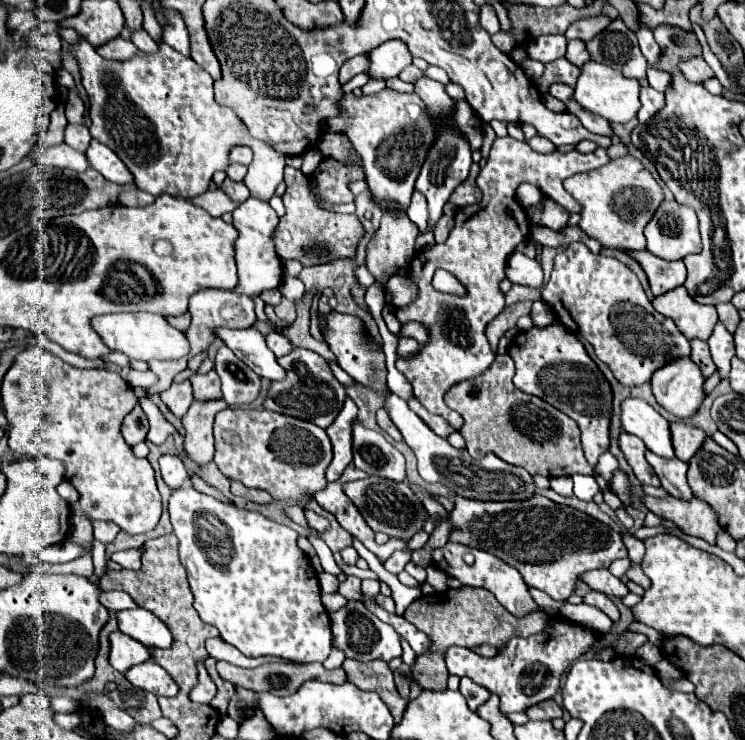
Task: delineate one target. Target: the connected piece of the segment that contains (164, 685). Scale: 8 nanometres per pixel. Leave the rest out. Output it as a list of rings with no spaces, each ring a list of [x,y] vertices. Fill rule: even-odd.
[[[145,661],[141,665],[131,667],[125,673],[125,677],[131,681],[131,685],[135,685],[139,689],[145,689],[145,691],[151,691],[157,697],[159,695],[175,697],[179,693],[179,687],[173,681],[173,677],[161,665],[157,665],[155,661],[149,661],[149,663]]]

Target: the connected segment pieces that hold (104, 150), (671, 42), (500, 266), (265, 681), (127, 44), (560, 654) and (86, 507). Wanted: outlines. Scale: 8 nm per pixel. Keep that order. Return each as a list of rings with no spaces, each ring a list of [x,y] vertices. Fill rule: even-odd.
[[[97,139],[91,141],[89,149],[87,149],[87,161],[93,169],[97,169],[105,179],[125,185],[125,183],[133,183],[133,175],[125,169],[125,163],[103,143],[99,143]]]
[[[655,27],[655,39],[663,51],[657,69],[679,71],[679,63],[691,59],[691,55],[701,55],[703,45],[693,31],[681,31],[681,27]]]
[[[497,137],[495,143],[493,143],[493,147],[491,147],[491,153],[489,153],[489,159],[487,159],[485,167],[481,169],[481,173],[475,179],[477,187],[483,193],[481,203],[457,209],[457,213],[455,213],[455,225],[453,225],[453,229],[449,233],[449,241],[445,241],[443,245],[435,245],[433,249],[429,249],[425,253],[417,253],[413,257],[411,265],[409,265],[409,273],[411,273],[413,281],[419,287],[419,299],[415,303],[411,303],[409,307],[403,307],[403,311],[397,311],[397,319],[401,323],[413,321],[413,319],[425,323],[429,327],[429,331],[431,331],[431,341],[427,341],[421,347],[419,355],[413,361],[397,361],[397,369],[411,381],[415,397],[431,413],[441,415],[443,419],[447,419],[453,425],[453,429],[459,429],[463,425],[463,421],[461,421],[459,413],[455,413],[453,409],[449,409],[443,403],[443,395],[455,383],[459,383],[463,379],[475,379],[477,375],[483,375],[493,365],[495,353],[491,351],[489,341],[485,337],[485,327],[487,327],[489,321],[493,321],[505,309],[505,293],[499,289],[499,283],[505,279],[507,259],[515,251],[515,245],[519,245],[519,243],[523,243],[523,241],[529,239],[529,217],[527,217],[527,211],[515,199],[517,187],[527,181],[527,183],[535,185],[537,189],[546,189],[546,195],[564,207],[569,213],[579,213],[581,207],[579,207],[579,203],[563,187],[564,180],[567,177],[571,177],[571,175],[575,175],[575,173],[597,169],[597,167],[605,165],[607,161],[609,161],[609,157],[607,157],[605,149],[601,149],[601,147],[595,149],[593,153],[579,153],[579,151],[573,149],[569,153],[549,153],[549,155],[543,155],[543,153],[533,151],[525,141],[517,141],[513,137],[503,137],[503,139]],[[435,269],[445,269],[445,271],[453,273],[467,287],[467,295],[463,299],[459,299],[457,295],[447,295],[447,293],[435,291],[433,285],[431,285]]]
[[[219,661],[217,663],[217,671],[223,679],[231,681],[233,685],[237,687],[245,687],[245,689],[253,689],[255,693],[261,693],[261,691],[269,691],[273,695],[293,695],[305,681],[309,679],[317,679],[317,681],[327,681],[327,683],[345,683],[349,681],[347,675],[345,675],[345,669],[339,667],[339,669],[333,669],[333,671],[327,671],[321,663],[283,663],[283,661],[275,661],[275,663],[265,663],[257,669],[241,669],[241,667],[235,667],[231,663],[225,663],[225,661]]]
[[[113,39],[111,43],[105,43],[103,47],[99,47],[97,51],[105,59],[113,59],[113,61],[125,61],[139,53],[139,49],[131,41],[125,41],[125,39]]]
[[[557,617],[553,625],[531,637],[515,637],[507,643],[503,651],[499,651],[495,657],[487,659],[471,649],[465,647],[449,647],[445,651],[445,663],[451,675],[457,677],[471,677],[475,683],[487,687],[491,693],[497,693],[501,699],[501,711],[513,713],[513,711],[525,711],[527,707],[551,699],[561,683],[561,675],[569,669],[569,665],[581,657],[589,647],[597,641],[597,633],[593,633],[587,627],[581,627],[577,623],[571,623],[563,617]]]
[[[39,345],[27,347],[15,357],[13,367],[3,377],[1,385],[3,409],[11,423],[9,447],[17,455],[25,457],[47,457],[65,463],[65,479],[79,491],[79,501],[71,505],[71,531],[69,541],[81,545],[85,553],[63,565],[45,563],[43,573],[71,573],[81,577],[93,575],[93,521],[113,521],[123,531],[137,535],[155,529],[161,517],[161,495],[155,485],[155,471],[147,459],[133,455],[133,449],[125,443],[121,435],[123,417],[135,407],[137,395],[133,387],[117,373],[107,369],[77,369],[51,355]]]

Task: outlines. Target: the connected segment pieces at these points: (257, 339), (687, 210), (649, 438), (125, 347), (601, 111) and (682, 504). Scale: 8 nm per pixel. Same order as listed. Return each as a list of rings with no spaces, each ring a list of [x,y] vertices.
[[[217,329],[217,337],[225,341],[225,345],[245,361],[259,377],[267,377],[271,381],[285,379],[285,369],[277,363],[277,357],[267,347],[265,337],[255,329]]]
[[[663,201],[649,225],[645,227],[647,237],[647,251],[653,255],[665,259],[665,261],[679,261],[689,253],[701,251],[701,237],[699,237],[699,225],[697,215],[691,207],[683,207],[677,201]]]
[[[625,399],[621,405],[623,429],[639,437],[649,451],[659,457],[673,459],[673,439],[669,437],[669,421],[661,417],[643,399]]]
[[[115,313],[93,319],[93,329],[99,333],[103,343],[113,351],[123,351],[131,359],[153,361],[153,359],[181,359],[189,353],[189,341],[183,331],[169,325],[169,321],[155,313]]]
[[[589,61],[581,67],[581,75],[575,85],[573,101],[577,101],[581,105],[581,109],[607,119],[609,123],[627,123],[629,119],[633,119],[637,115],[637,111],[641,107],[639,91],[641,91],[641,85],[637,79],[627,79],[621,75],[621,71],[615,71],[607,65]]]
[[[643,497],[643,503],[655,515],[659,515],[667,521],[673,521],[687,535],[701,537],[707,543],[715,545],[715,535],[717,535],[717,531],[721,531],[721,527],[717,523],[713,509],[705,501],[701,501],[701,499],[681,501],[675,497],[665,497],[665,499]]]

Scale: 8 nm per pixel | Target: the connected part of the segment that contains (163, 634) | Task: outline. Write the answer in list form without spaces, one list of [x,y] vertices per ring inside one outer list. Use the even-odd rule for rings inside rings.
[[[141,607],[119,611],[119,631],[133,637],[135,641],[143,643],[149,649],[169,649],[173,645],[173,637],[169,627],[161,623],[151,611]]]

